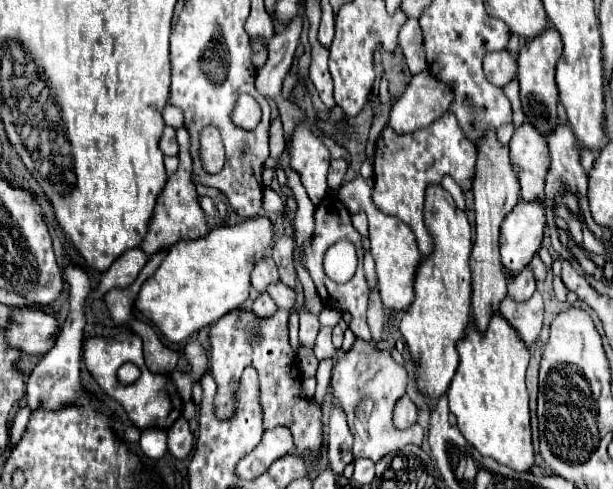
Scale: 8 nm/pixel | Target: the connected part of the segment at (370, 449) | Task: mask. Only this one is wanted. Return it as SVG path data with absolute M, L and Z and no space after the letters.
M356 339L354 347L348 353L338 355L332 369L330 389L338 397L348 417L348 425L354 435L354 459L366 457L378 461L390 451L400 451L406 445L422 445L418 427L416 431L400 431L392 421L394 405L406 393L406 383L408 375L402 365L394 363L390 351L378 349L362 339Z

